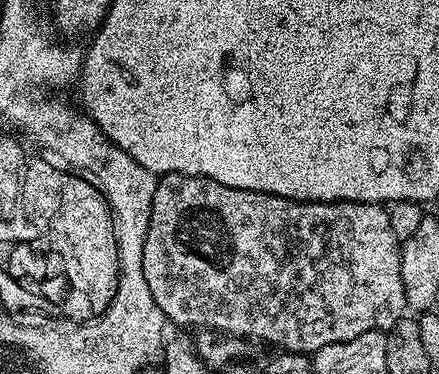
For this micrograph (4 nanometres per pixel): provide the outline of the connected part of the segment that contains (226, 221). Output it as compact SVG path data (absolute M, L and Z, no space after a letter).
M172 173L159 178L156 193L152 197L148 233L144 237L142 268L144 278L148 281L148 290L152 292L152 301L160 305L162 314L171 324L179 323L182 326L179 328L198 327L197 329L220 331L223 335L234 335L243 341L259 339L262 343L271 343L271 348L274 349L313 353L324 349L324 345L352 341L352 337L360 337L360 333L385 333L404 318L408 308L404 297L404 281L400 273L401 260L400 240L396 233L392 233L392 224L388 222L388 210L383 204L305 203L272 193L220 185L220 181L205 179L199 175Z

